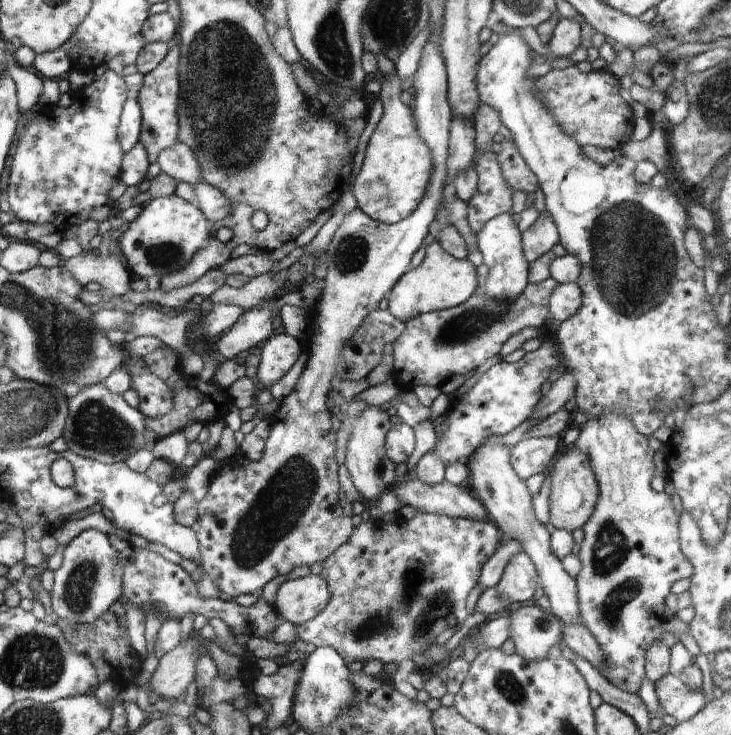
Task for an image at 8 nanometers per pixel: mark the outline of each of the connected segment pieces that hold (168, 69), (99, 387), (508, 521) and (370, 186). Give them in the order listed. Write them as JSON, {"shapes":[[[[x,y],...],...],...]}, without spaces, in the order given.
{"shapes":[[[[179,46],[169,48],[162,62],[143,76],[142,88],[138,96],[135,96],[142,115],[139,142],[146,149],[150,164],[156,164],[159,152],[179,142],[179,60]]],[[[102,383],[84,387],[69,400],[62,437],[66,446],[77,455],[96,459],[101,463],[124,463],[139,450],[148,450],[151,444],[146,436],[145,414],[131,407],[122,395],[110,392]]],[[[499,436],[488,437],[468,458],[469,490],[487,506],[490,520],[503,533],[516,537],[536,567],[540,586],[548,596],[548,610],[563,624],[583,624],[577,595],[577,582],[562,566],[561,560],[552,554],[550,535],[545,524],[534,514],[532,497],[523,481],[510,464],[511,447],[502,443]]],[[[384,74],[383,115],[367,144],[361,171],[354,178],[352,193],[357,207],[374,220],[394,224],[404,220],[420,204],[431,184],[435,169],[433,156],[422,140],[411,107],[400,99],[400,77]]]]}

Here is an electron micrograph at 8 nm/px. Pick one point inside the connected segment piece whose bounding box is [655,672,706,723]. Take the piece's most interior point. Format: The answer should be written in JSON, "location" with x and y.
{"location":[675,697]}

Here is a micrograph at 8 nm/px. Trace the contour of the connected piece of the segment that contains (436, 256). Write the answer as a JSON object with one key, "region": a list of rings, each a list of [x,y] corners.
{"region":[[[438,239],[428,245],[419,266],[406,271],[388,296],[390,314],[403,323],[419,314],[449,309],[466,302],[476,292],[476,267],[468,259],[456,259],[448,254]]]}

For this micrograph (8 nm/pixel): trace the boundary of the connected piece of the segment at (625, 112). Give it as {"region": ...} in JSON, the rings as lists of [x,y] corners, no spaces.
{"region":[[[572,64],[565,69],[553,69],[535,80],[547,98],[547,107],[556,122],[581,146],[591,144],[598,148],[621,148],[633,134],[635,123],[632,107],[620,96],[619,78],[608,70],[595,68],[584,73]]]}

